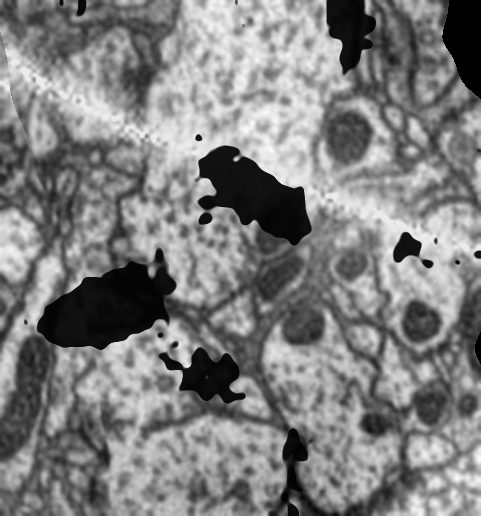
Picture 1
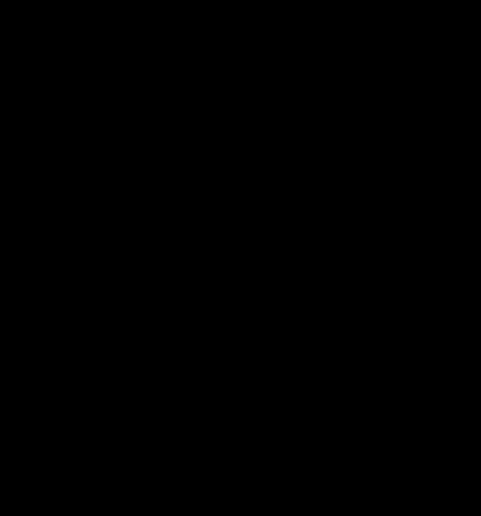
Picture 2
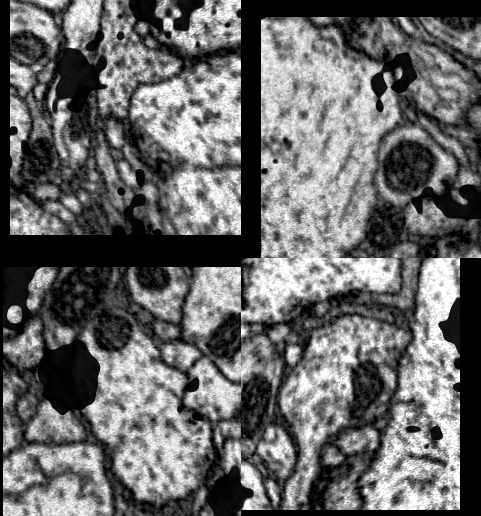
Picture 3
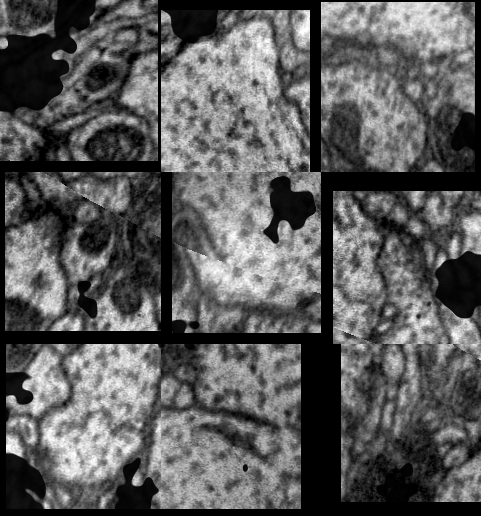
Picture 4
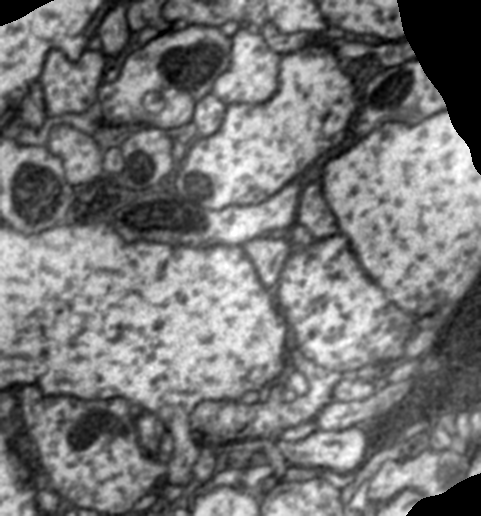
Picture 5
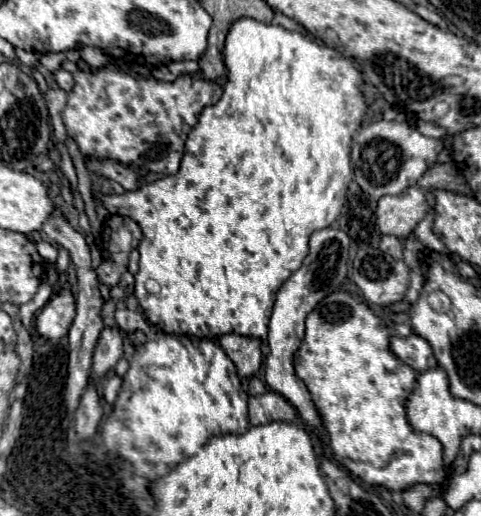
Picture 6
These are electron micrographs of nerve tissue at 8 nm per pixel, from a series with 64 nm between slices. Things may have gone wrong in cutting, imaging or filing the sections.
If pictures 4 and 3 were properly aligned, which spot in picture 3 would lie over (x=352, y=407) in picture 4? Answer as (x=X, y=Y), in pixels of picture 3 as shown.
(x=155, y=158)

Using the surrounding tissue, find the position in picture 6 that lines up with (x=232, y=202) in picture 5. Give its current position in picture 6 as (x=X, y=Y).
(x=304, y=339)

